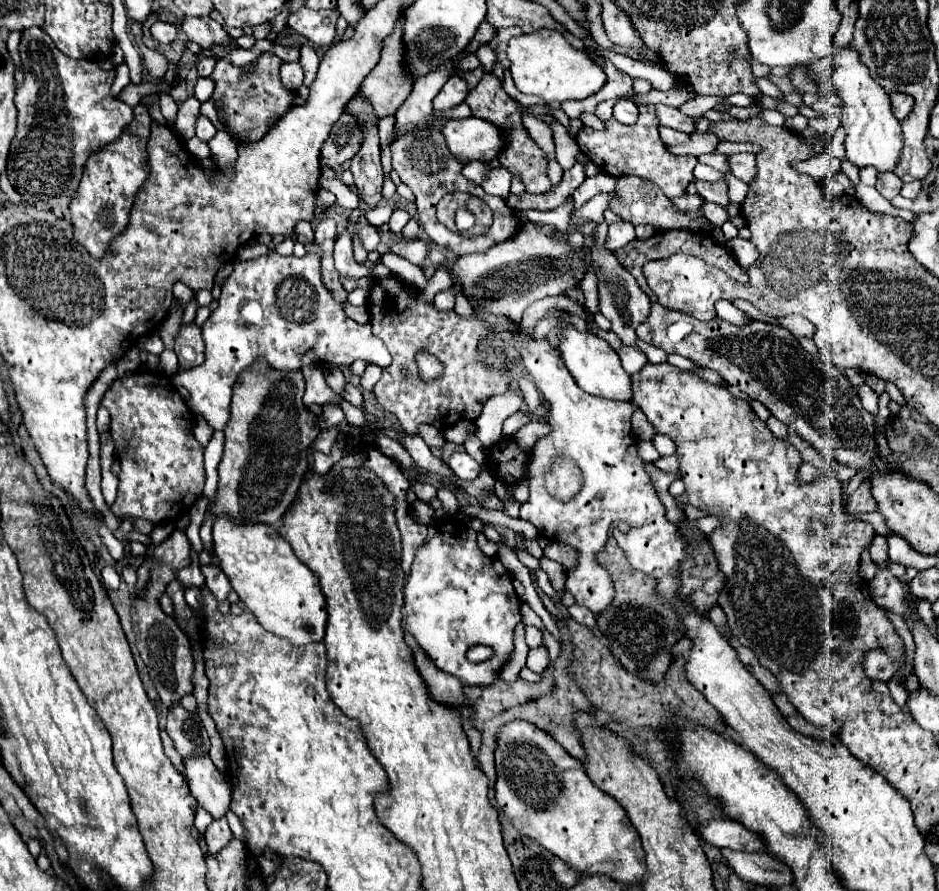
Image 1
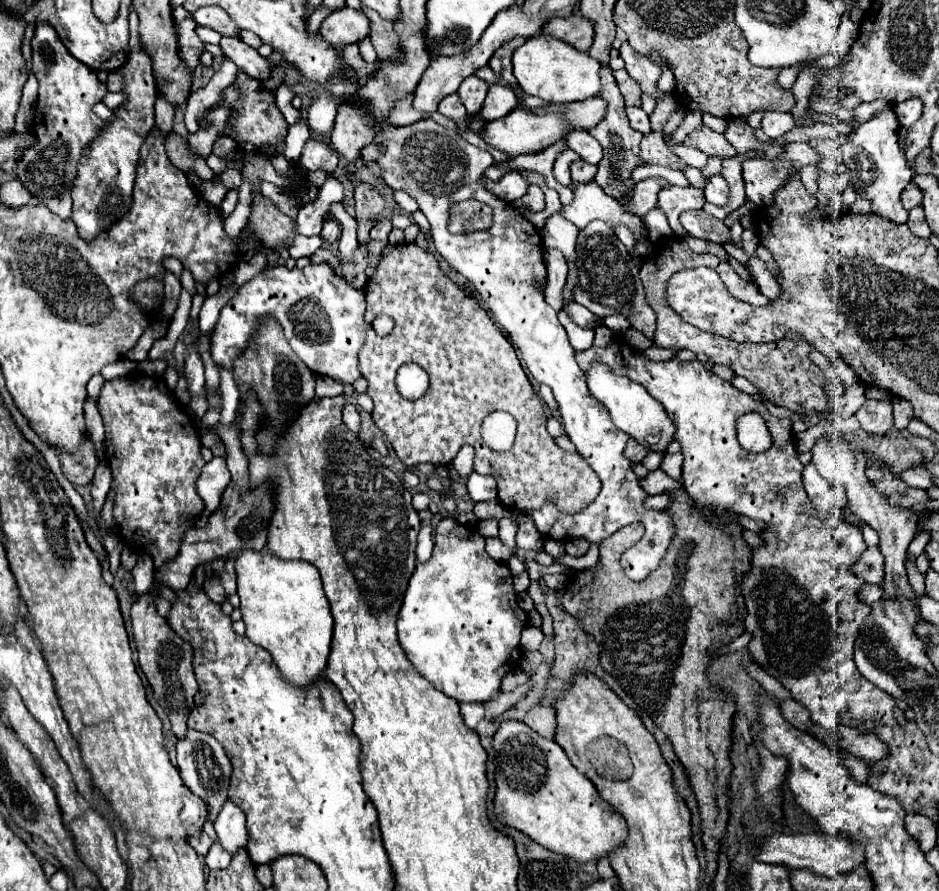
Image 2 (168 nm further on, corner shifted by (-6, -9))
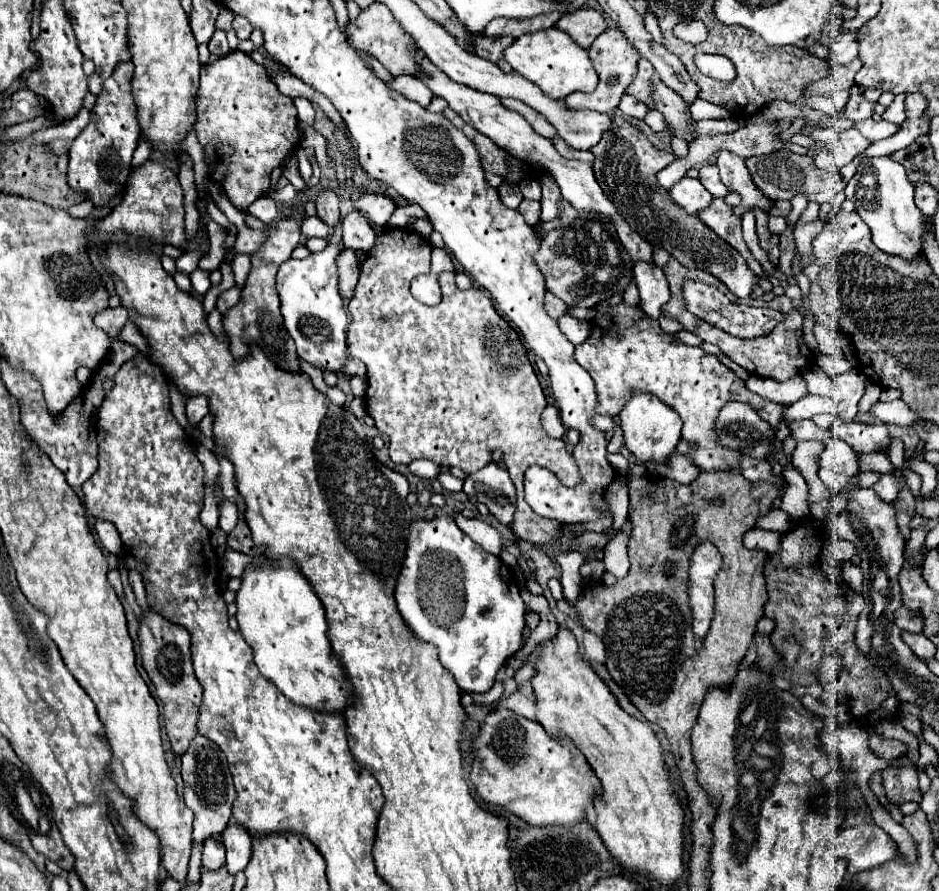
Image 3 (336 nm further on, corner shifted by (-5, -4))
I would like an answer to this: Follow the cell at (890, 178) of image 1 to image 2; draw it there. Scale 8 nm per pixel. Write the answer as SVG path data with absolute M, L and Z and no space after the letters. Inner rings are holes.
M908 184L908 186L904 188L904 192L900 194L900 200L902 200L902 206L904 206L906 210L910 210L910 208L914 208L916 204L922 202L922 196L920 196L920 190L918 190L914 184Z

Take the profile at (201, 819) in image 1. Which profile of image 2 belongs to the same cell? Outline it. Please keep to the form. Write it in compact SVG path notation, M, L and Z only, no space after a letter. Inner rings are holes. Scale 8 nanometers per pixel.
M202 832L202 834L200 834L200 838L196 838L192 846L194 846L194 850L196 850L200 856L206 856L206 854L208 854L208 848L212 846L212 842L214 842L214 840L212 840L208 834L204 834L204 832Z

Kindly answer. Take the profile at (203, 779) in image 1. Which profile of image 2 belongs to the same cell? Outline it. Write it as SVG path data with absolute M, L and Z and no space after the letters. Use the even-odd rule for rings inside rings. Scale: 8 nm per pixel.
M226 798L222 810L218 812L216 820L214 820L214 830L218 834L220 844L228 850L228 852L236 852L240 848L246 848L246 818L244 812L230 800Z

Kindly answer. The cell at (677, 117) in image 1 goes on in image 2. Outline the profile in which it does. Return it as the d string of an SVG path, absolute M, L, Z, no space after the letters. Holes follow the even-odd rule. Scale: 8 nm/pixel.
M706 126L694 130L692 134L688 134L686 138L686 146L698 148L708 156L720 156L720 158L730 158L736 156L736 150L726 142L726 138Z

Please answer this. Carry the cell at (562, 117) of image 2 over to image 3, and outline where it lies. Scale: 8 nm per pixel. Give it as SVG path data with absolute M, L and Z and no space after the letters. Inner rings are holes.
M607 29L603 35L599 35L595 39L595 43L589 49L591 61L597 67L599 73L599 85L595 91L591 93L571 93L565 101L569 107L583 107L583 109L593 109L593 111L603 111L603 113L613 113L613 109L619 105L621 95L625 93L625 89L629 87L629 83L635 79L637 75L637 61L639 61L639 53L635 49L631 49L631 45L627 43L627 39L623 35L613 35L611 29Z

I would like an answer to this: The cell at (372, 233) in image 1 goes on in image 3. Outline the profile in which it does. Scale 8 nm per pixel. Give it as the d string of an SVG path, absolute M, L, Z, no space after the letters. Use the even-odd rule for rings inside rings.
M363 195L357 201L353 201L353 207L367 215L379 227L387 225L391 213L395 211L395 203L385 195Z

